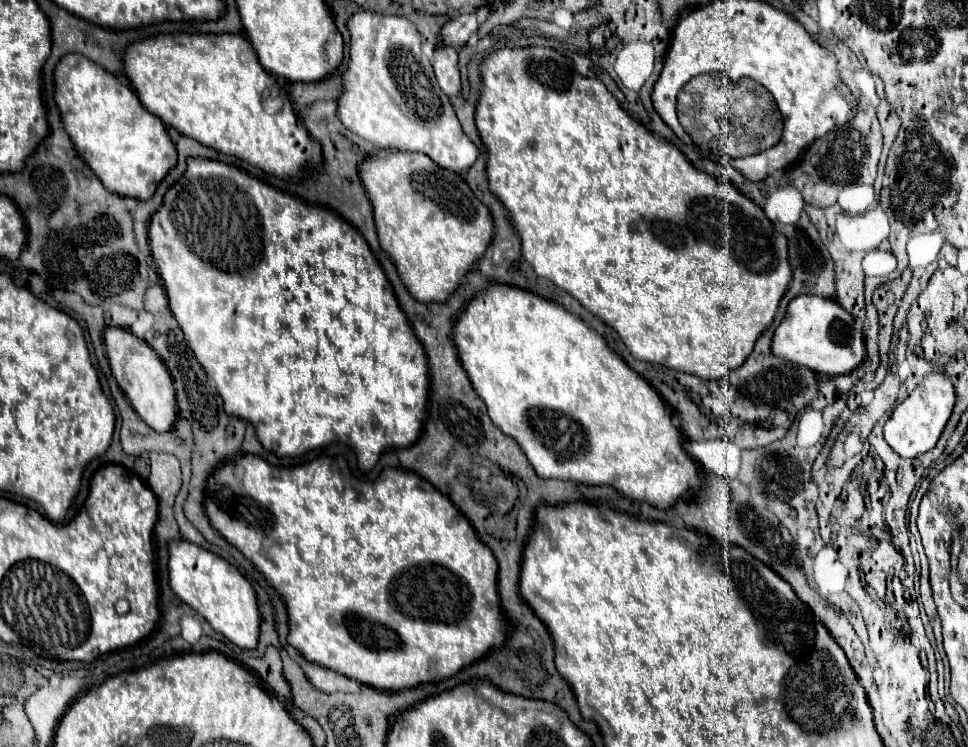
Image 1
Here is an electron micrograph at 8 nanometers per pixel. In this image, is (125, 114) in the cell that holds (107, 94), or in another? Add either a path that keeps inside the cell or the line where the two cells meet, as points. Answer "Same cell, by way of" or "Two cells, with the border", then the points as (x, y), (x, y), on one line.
Same cell, by way of (113, 107)

